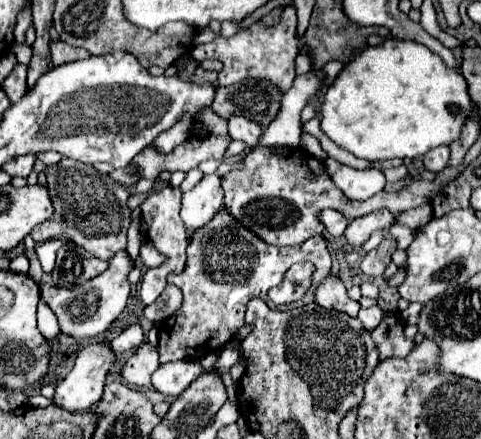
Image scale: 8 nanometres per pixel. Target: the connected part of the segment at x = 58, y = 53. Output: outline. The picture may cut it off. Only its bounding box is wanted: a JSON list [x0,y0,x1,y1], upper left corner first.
[49,42,91,66]

